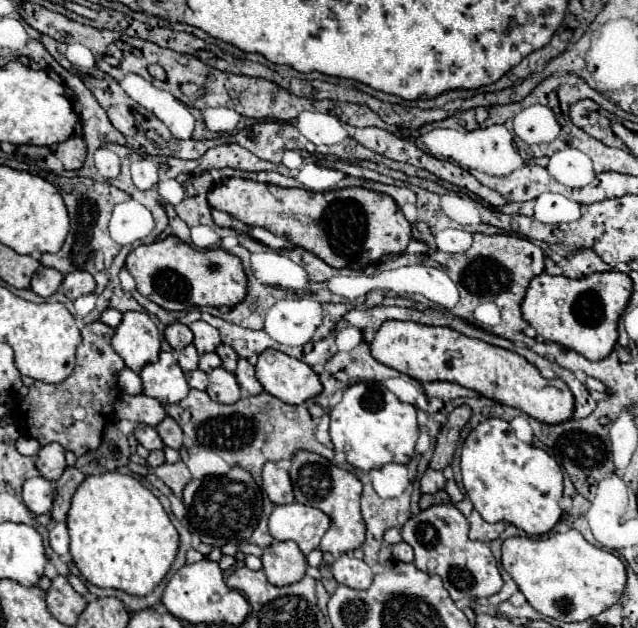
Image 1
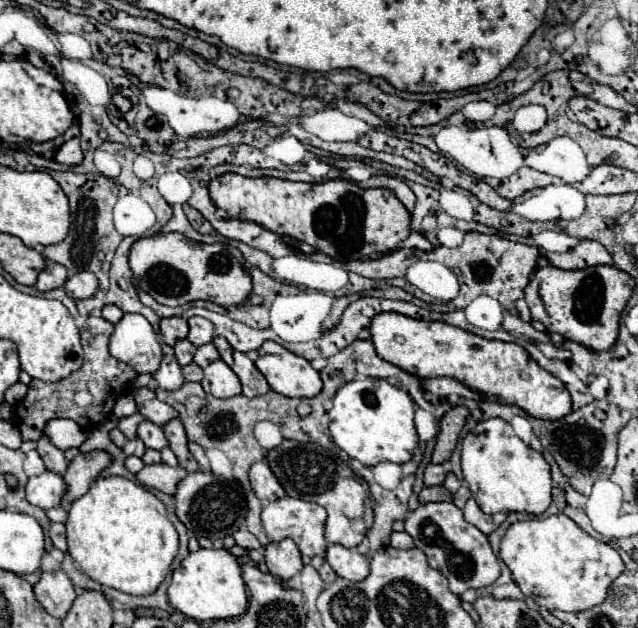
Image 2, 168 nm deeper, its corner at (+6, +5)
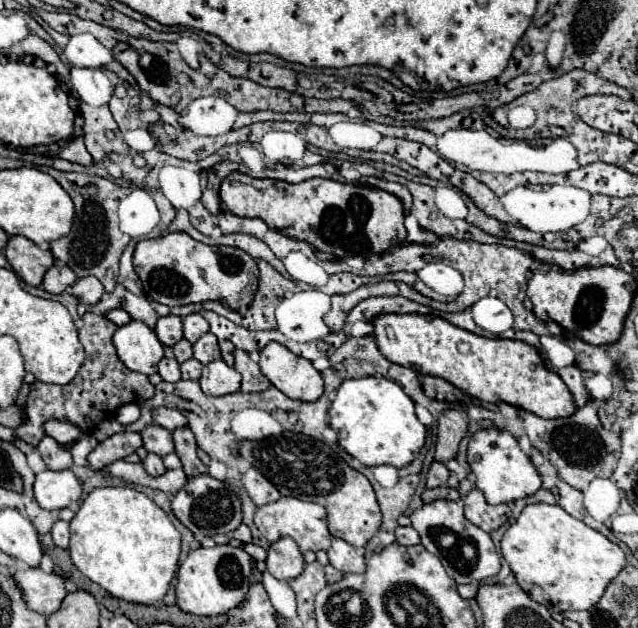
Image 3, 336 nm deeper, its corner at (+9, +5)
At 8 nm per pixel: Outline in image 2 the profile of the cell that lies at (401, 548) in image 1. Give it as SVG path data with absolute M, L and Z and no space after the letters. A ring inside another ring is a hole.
M393 532L391 534L391 546L393 548L413 548L413 540L407 532Z

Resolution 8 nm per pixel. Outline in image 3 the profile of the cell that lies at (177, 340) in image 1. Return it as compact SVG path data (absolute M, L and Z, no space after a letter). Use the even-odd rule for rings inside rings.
M178 316L158 318L156 336L164 346L174 346L178 340L182 340L182 318Z

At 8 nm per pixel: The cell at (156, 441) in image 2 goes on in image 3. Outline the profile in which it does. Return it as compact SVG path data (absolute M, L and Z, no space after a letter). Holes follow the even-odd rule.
M150 424L142 430L142 440L144 448L148 452L154 452L158 456L166 456L174 452L174 442L172 442L172 432L166 428L160 428L158 424Z

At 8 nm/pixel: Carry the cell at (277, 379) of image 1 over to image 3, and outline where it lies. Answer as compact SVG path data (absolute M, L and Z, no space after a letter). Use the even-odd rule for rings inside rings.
M270 342L260 352L260 370L262 374L286 396L314 402L322 396L322 376L320 372L304 358L290 352L278 342Z

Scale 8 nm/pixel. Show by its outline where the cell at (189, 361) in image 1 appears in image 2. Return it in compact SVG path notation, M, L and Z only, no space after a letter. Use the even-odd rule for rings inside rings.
M179 340L179 344L175 344L173 350L175 350L175 356L177 356L177 360L179 360L181 366L187 366L187 364L193 362L195 346L189 340Z

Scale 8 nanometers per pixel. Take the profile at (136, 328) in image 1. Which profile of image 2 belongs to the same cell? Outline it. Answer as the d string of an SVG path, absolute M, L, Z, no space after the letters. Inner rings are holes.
M125 314L117 324L109 342L109 352L129 364L139 374L159 370L163 352L157 334L145 316Z

